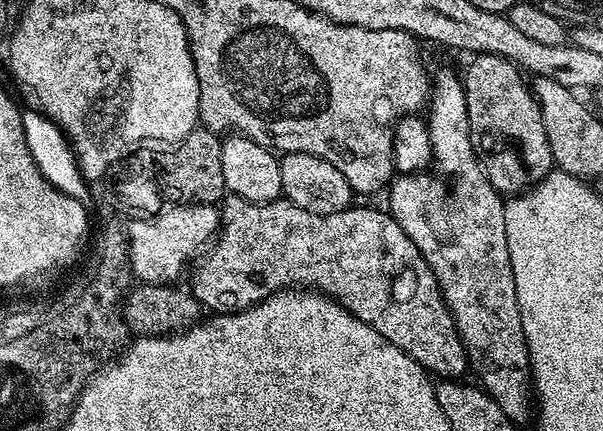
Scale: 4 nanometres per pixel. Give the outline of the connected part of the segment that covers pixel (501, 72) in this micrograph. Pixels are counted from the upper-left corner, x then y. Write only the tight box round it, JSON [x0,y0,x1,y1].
[462,52,554,194]

